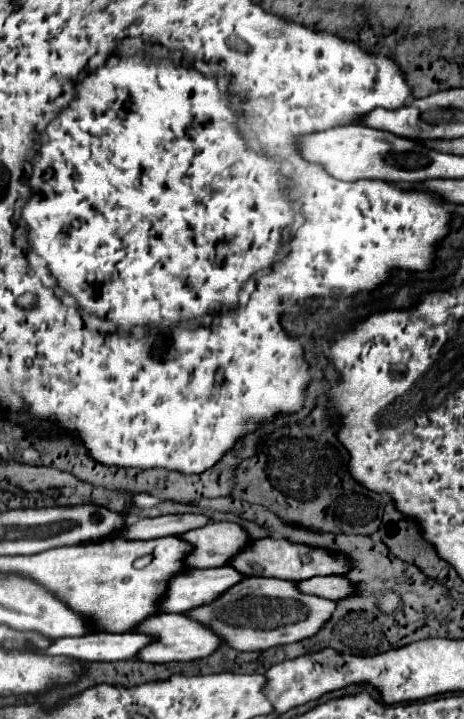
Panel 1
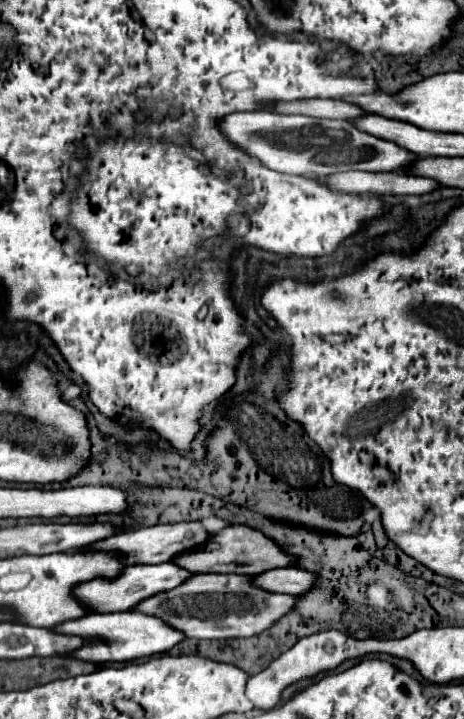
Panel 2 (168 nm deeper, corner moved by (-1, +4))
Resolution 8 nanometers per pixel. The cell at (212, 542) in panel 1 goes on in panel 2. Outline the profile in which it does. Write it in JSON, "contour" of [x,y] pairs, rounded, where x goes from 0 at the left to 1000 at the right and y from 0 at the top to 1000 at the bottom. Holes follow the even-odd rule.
{"contour":[[[401,726],[401,729],[349,729],[349,732],[319,732],[319,734],[297,734],[297,737],[276,737],[276,740],[259,740],[246,745],[233,745],[228,751],[203,754],[177,765],[211,765],[211,768],[259,768],[263,773],[272,773],[284,784],[349,784],[349,782],[366,782],[379,771],[422,762],[435,754],[444,754],[444,734],[435,732],[435,726]]]}

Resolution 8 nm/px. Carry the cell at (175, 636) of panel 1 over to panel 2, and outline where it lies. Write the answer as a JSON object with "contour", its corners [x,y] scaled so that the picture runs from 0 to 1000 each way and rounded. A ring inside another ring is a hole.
{"contour":[[[241,851],[241,854],[185,854],[177,857],[177,862],[142,862],[134,865],[125,873],[112,873],[121,879],[134,879],[138,885],[185,885],[185,890],[194,890],[194,896],[185,896],[185,901],[168,901],[168,907],[151,907],[151,915],[168,915],[181,921],[280,921],[293,915],[310,915],[310,912],[328,912],[328,910],[349,910],[362,907],[375,896],[384,896],[388,890],[397,890],[397,882],[366,873],[362,868],[353,868],[345,860],[332,857],[310,857],[302,851]]]}

